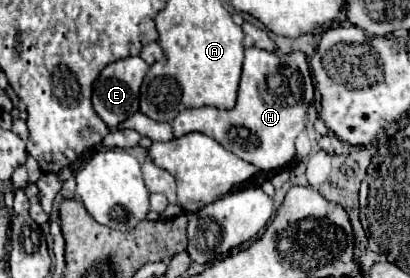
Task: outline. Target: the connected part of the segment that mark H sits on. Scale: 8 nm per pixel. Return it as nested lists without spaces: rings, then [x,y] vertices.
[[[251,47],[245,49],[237,105],[229,111],[219,111],[215,107],[181,111],[173,121],[173,133],[175,137],[193,131],[203,133],[239,159],[253,163],[263,171],[275,171],[293,161],[295,139],[305,129],[309,105],[313,105],[313,81],[305,55],[301,51],[277,55]]]

